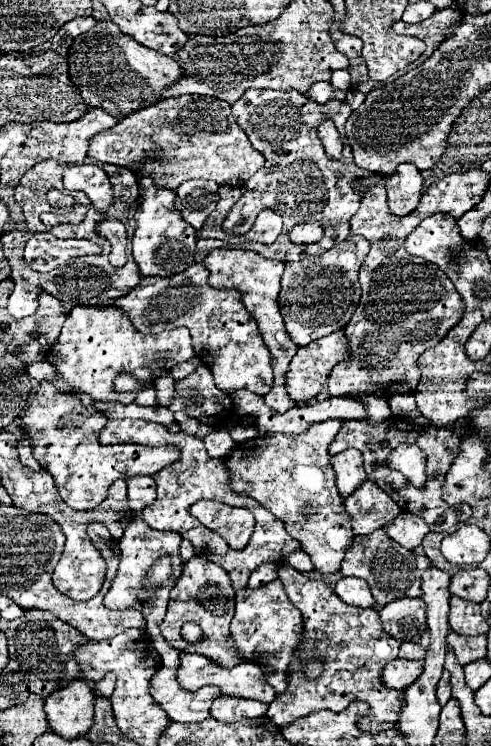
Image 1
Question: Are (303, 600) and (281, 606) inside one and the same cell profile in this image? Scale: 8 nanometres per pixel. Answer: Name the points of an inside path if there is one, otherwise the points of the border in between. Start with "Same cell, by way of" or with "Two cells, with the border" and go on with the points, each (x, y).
Two cells, with the border (278, 578), (283, 582), (287, 597), (289, 597), (291, 603), (299, 609), (302, 615), (302, 637), (287, 672)

